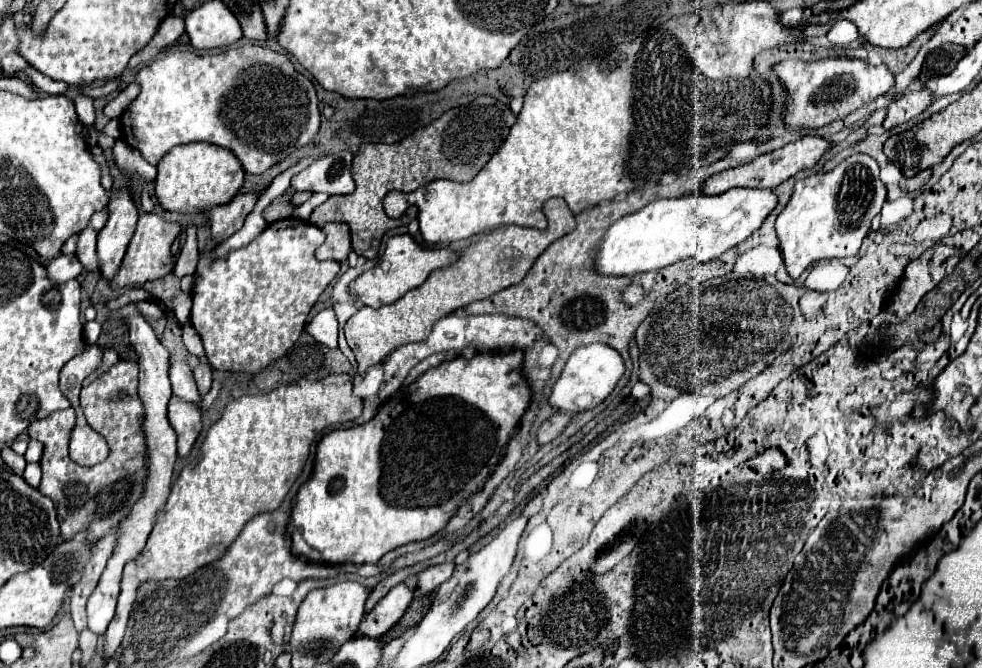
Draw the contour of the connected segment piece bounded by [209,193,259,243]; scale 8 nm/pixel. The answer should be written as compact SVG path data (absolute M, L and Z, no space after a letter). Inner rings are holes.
M247 193L247 195L235 195L233 201L213 207L209 211L209 217L213 221L213 243L223 243L225 239L229 239L235 231L241 229L245 217L253 211L253 205L257 201L259 195L255 193Z

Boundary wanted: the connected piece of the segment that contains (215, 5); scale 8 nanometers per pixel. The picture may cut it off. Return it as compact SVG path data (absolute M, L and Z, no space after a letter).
M207 1L185 17L187 35L195 49L229 47L243 37L239 21L223 1Z

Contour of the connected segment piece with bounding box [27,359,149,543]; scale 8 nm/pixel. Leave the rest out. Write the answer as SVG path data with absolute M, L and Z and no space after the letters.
M121 359L107 373L81 389L81 407L87 415L87 423L107 437L111 449L103 463L95 467L83 467L73 463L67 455L69 437L76 420L72 407L55 411L41 421L33 421L27 429L29 437L41 441L45 447L41 457L43 479L39 483L39 491L55 503L61 525L61 539L73 539L83 531L89 533L89 543L99 541L109 531L119 527L119 523L129 515L133 505L145 493L145 483L149 477L149 451L143 431L145 409L137 393L137 373L139 369L135 361Z

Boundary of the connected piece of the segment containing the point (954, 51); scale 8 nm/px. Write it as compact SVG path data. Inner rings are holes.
M945 43L945 45L937 47L935 51L931 51L925 57L921 79L931 79L931 77L937 77L937 75L951 73L955 69L957 61L963 57L963 53L965 53L963 47L951 45L951 43Z

